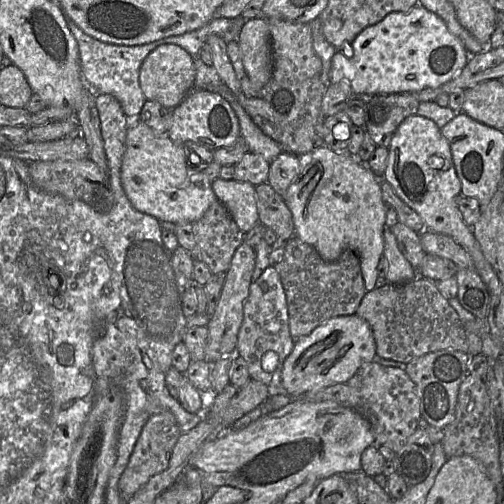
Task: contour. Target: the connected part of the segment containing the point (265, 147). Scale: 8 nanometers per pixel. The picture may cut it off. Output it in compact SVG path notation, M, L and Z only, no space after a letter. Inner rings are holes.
M231 100L229 104L238 118L240 133L248 145L249 152L261 155L271 163L283 152L280 144L262 132L238 100Z

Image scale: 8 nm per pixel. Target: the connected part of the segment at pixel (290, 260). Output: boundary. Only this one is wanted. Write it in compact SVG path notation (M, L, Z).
M293 236L286 242L283 257L274 268L285 291L289 330L294 340L309 335L331 318L356 314L367 292L360 257L354 250L345 250L336 260L326 262L313 246Z

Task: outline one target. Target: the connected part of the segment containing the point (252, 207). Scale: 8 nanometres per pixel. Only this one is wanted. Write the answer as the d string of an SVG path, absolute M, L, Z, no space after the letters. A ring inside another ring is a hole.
M217 178L211 182L211 187L216 199L225 206L240 231L247 233L259 223L254 185Z

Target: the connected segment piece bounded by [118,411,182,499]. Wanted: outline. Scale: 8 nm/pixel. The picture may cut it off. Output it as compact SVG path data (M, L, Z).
M165 411L152 415L134 446L129 462L119 479L119 492L124 499L133 496L154 475L164 471L169 463L172 450L182 434L171 412Z

